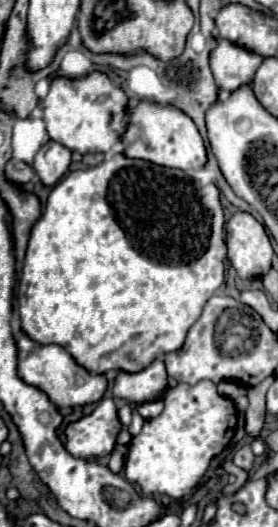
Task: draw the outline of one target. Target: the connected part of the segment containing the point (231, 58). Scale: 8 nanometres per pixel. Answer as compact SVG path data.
M218 40L216 48L210 52L210 68L216 78L216 84L218 88L224 88L228 92L252 82L260 62L260 54L248 52L228 40Z

